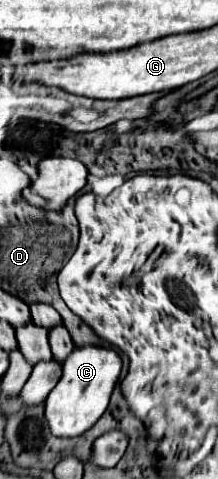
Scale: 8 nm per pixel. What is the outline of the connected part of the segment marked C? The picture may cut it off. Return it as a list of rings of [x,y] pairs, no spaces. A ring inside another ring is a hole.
[[[83,346],[75,348],[63,362],[63,378],[49,392],[45,400],[45,418],[55,436],[81,436],[87,432],[107,410],[111,392],[121,374],[121,358],[111,348]]]

